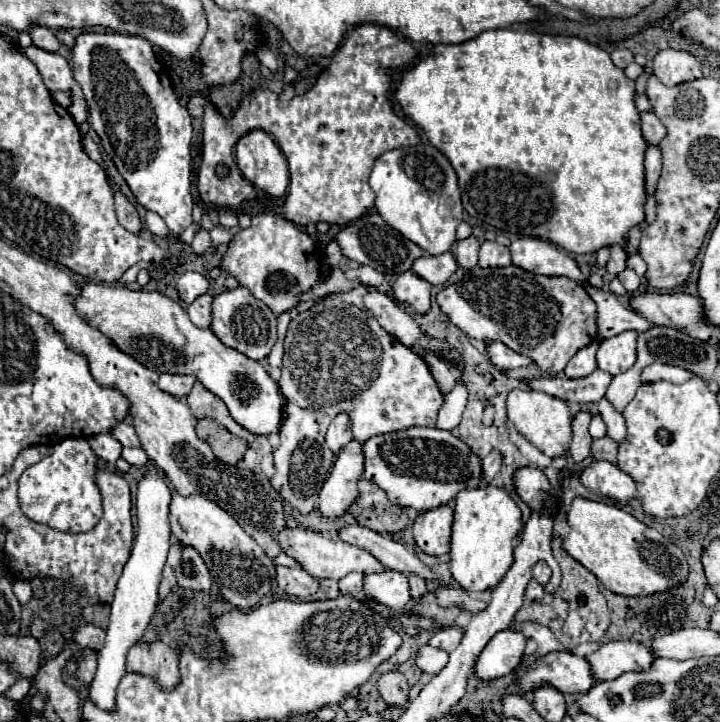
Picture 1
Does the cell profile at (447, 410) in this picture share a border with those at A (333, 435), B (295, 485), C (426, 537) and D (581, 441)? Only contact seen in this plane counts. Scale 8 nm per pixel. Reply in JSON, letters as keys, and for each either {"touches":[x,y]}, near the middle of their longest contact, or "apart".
{"A":"apart","B":{"touches":[438,411]},"C":"apart","D":"apart"}

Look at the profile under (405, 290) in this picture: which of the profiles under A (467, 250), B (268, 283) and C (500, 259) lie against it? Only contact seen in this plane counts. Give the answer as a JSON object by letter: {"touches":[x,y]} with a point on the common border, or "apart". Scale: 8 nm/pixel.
{"A":"apart","B":"apart","C":"apart"}

